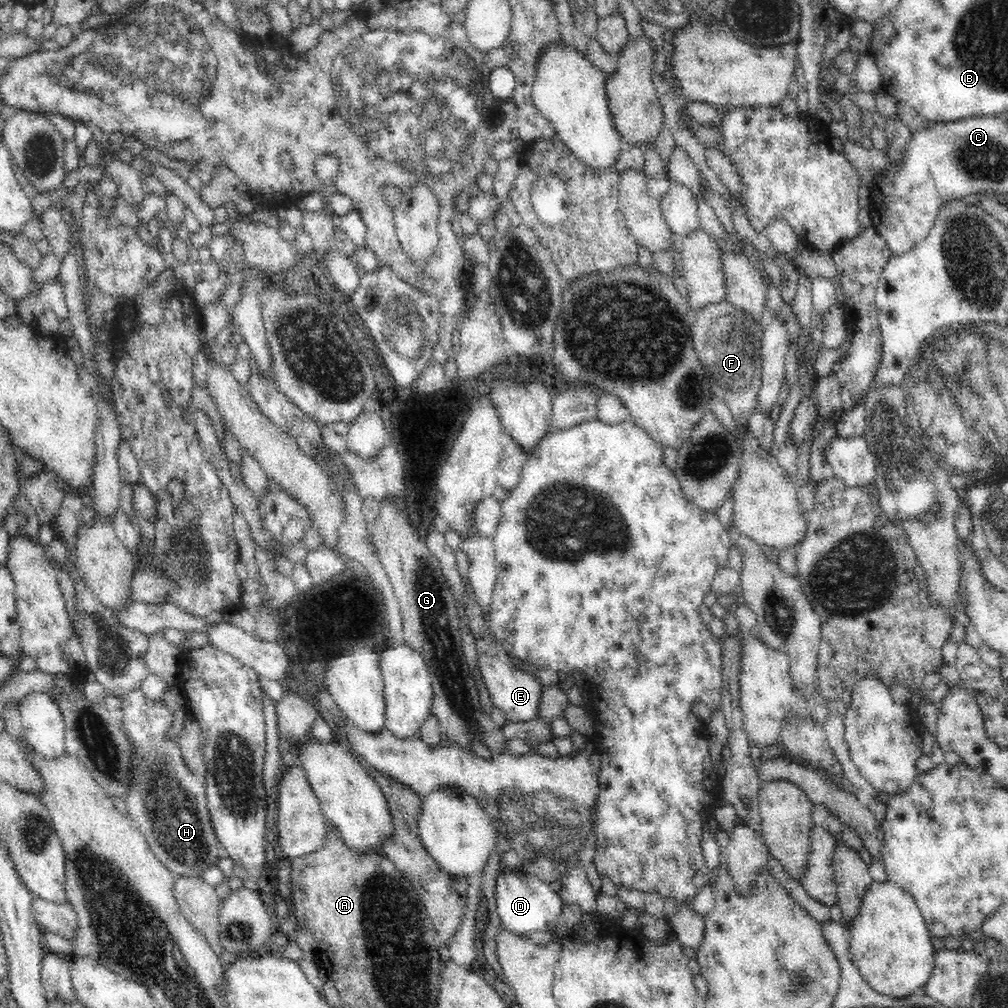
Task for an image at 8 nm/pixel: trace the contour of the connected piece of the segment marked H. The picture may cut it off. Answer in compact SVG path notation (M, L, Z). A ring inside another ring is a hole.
M138 685L122 692L119 699L120 712L114 712L119 716L118 726L132 748L132 758L129 760L129 785L122 796L128 811L127 820L136 831L144 835L154 856L175 876L200 878L208 868L218 867L218 862L225 852L209 814L205 782L188 768L182 756L179 740L170 738L170 732L176 724L176 712L170 706L166 706L162 698L148 698Z

